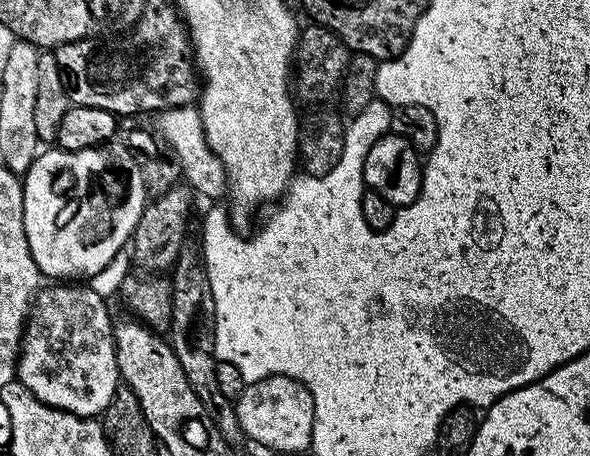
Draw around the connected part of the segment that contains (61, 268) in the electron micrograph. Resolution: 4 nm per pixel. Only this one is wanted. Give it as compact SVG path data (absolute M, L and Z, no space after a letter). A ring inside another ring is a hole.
M102 146L102 147L91 147L90 149L82 149L81 151L61 151L59 149L44 149L39 152L36 156L36 160L30 165L30 169L25 171L22 176L22 182L24 184L24 224L26 225L26 241L30 245L30 257L34 257L34 265L38 265L38 269L40 270L41 276L50 278L52 281L68 281L71 275L86 275L85 277L93 277L98 274L100 270L106 269L108 265L110 265L117 257L121 254L120 250L125 250L126 244L131 240L132 234L134 233L134 229L138 225L138 217L142 217L142 213L144 212L145 203L149 202L150 192L147 187L144 186L144 178L142 177L142 173L138 169L138 165L132 160L132 154L127 151L123 146Z

